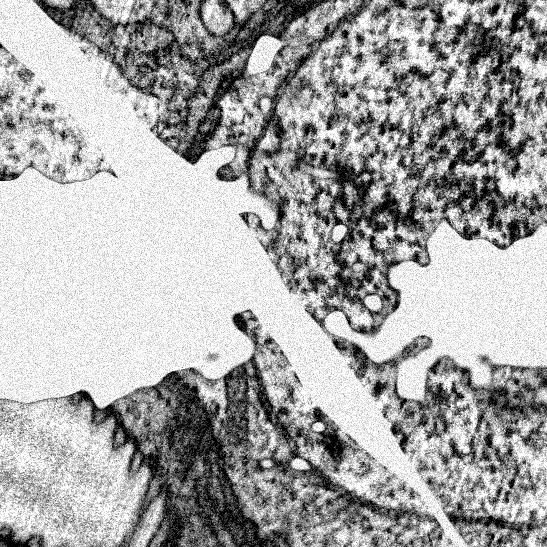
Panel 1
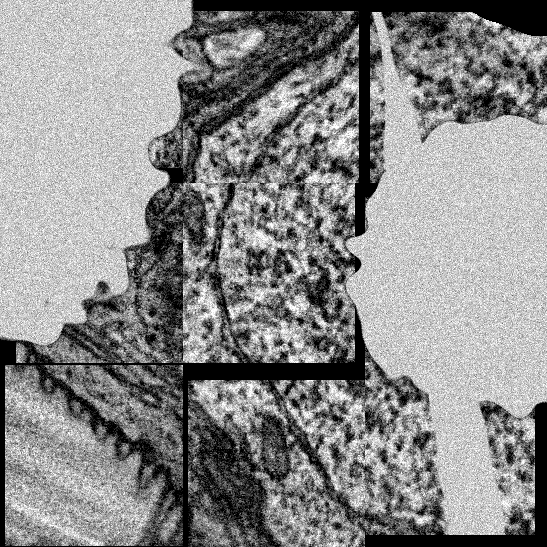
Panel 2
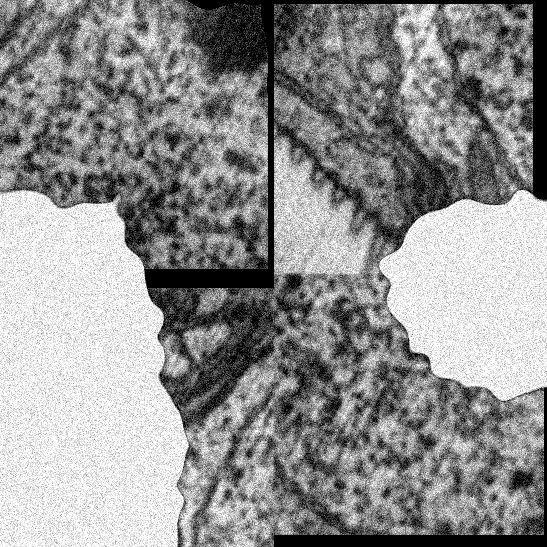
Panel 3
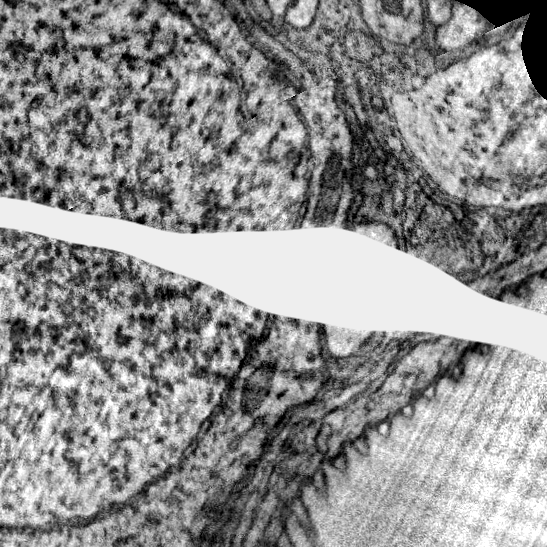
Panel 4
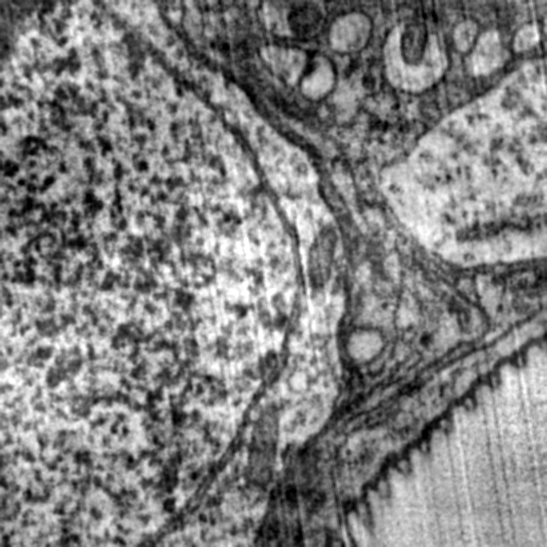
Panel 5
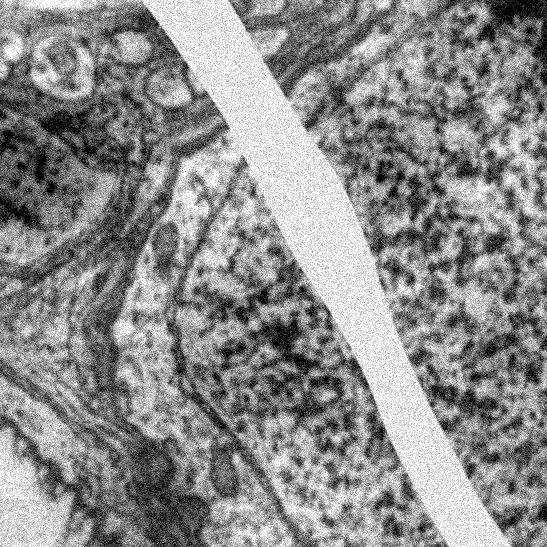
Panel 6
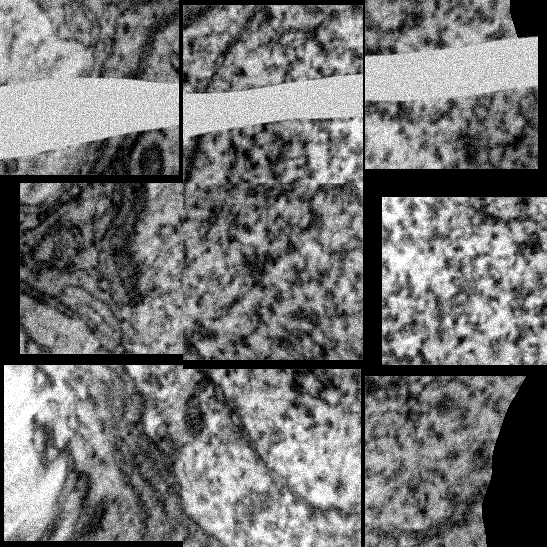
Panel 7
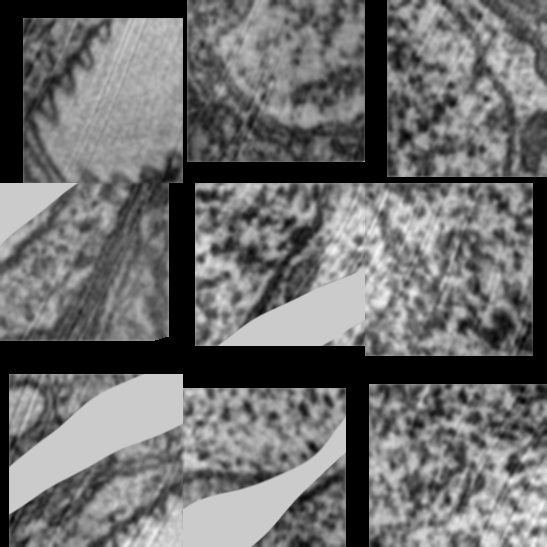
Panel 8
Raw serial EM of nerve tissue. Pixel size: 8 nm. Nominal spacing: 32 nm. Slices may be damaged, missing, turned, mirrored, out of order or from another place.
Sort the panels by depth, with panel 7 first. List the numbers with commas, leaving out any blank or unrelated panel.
7, 6, 2, 3, 5, 1, 8, 4

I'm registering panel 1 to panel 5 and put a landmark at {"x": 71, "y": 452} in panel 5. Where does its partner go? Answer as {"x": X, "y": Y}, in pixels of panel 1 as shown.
{"x": 453, "y": 390}

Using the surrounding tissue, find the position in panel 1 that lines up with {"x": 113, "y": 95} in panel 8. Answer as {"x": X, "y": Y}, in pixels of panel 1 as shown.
{"x": 92, "y": 475}

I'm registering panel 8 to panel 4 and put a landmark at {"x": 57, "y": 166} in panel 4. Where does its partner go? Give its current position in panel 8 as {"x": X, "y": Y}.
{"x": 450, "y": 291}

